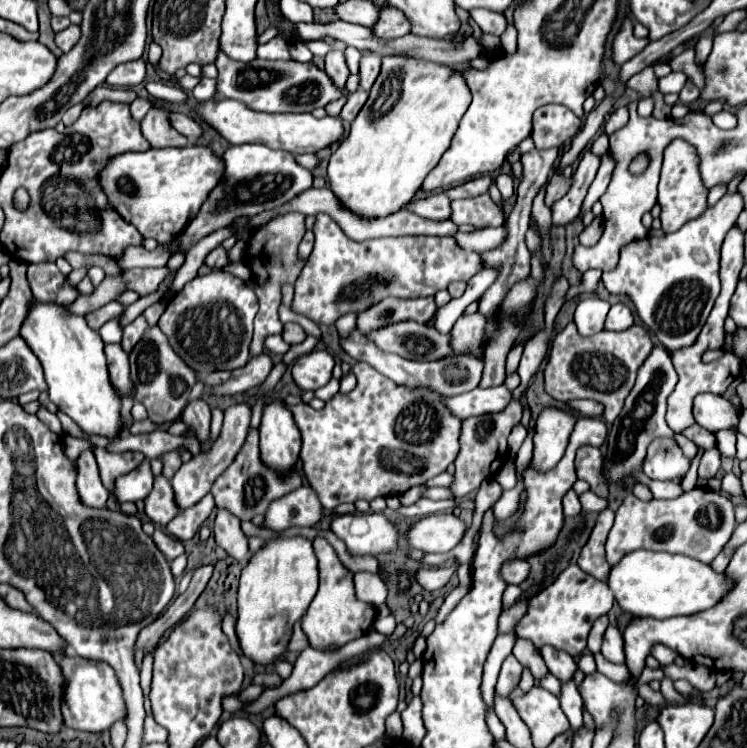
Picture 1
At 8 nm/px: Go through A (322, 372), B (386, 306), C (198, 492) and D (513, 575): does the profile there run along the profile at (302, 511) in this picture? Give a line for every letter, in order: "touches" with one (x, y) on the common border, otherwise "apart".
A: apart
B: apart
C: apart
D: apart

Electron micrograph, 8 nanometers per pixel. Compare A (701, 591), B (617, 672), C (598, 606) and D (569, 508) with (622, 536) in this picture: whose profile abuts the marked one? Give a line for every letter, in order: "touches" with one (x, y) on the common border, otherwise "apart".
A: touches (660, 550)
B: apart
C: apart
D: apart

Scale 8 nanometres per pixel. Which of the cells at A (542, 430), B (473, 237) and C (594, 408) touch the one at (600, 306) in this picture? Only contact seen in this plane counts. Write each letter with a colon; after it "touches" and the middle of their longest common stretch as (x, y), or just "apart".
A: apart
B: apart
C: apart

